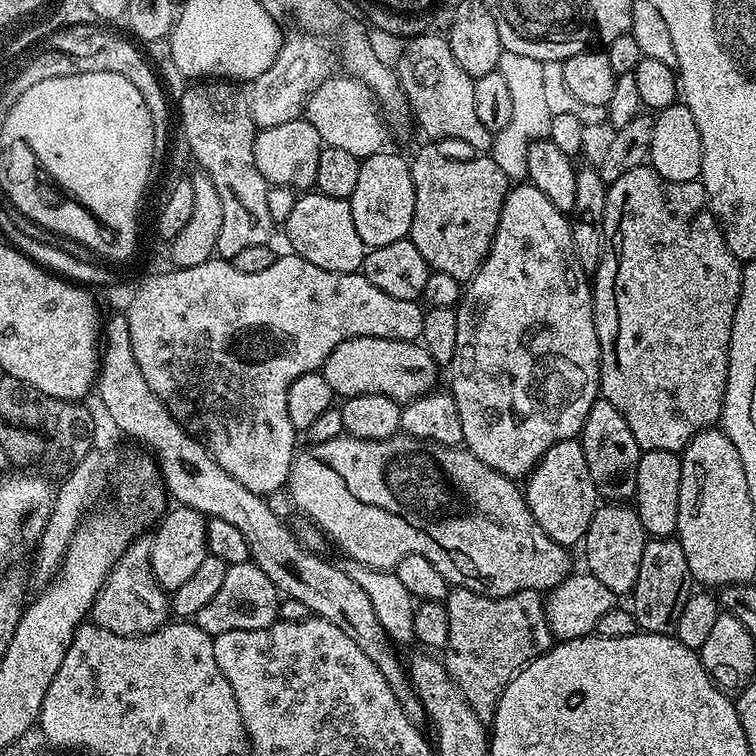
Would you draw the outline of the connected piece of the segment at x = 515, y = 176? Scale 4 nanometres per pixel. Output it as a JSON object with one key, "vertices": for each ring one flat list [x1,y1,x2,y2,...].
{"vertices":[[504,51,499,58,497,71,502,74,506,86,509,87,513,113,509,125,493,135,490,155,498,168,508,176,509,181,522,182,527,179,528,174,527,151,536,140,547,139,553,118,545,99,544,62,526,55,514,54,512,51]]}

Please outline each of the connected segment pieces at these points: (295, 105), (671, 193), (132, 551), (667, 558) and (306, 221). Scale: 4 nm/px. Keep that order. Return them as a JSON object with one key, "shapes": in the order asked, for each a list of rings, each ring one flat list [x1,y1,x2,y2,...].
{"shapes":[[[304,34,308,36,296,36,285,39,280,47,278,58,274,58,274,66,266,70,266,74,251,81,252,92,247,93,250,114,254,118,257,129,270,126,282,126,282,122,299,120,305,115,308,100,333,75,332,56,334,60,334,48,323,40,320,34]],[[641,166,634,170,626,170,622,178,608,185,606,198,606,214,604,215,604,253,600,259,598,270,594,273,592,285,592,317,598,334,600,347,600,396,626,418,626,426,630,426,630,434,634,434,634,442,645,452,650,450,666,450,677,454,683,453,684,447,698,435,703,428,711,428,724,415,724,395,728,381,728,351,730,350,730,334,734,314,740,297,742,286,741,261,726,246,724,234,717,224,712,210,708,206,708,195,699,180,690,182,670,182,662,178,650,166]],[[141,534,118,558,110,570,102,590,96,596,90,613,91,623,110,630,119,636,144,636,156,632,170,620,170,596,154,578,150,566,150,546,152,537]],[[675,538,645,539,642,550,642,566,638,566,638,582,630,593,630,611,636,619,636,627,642,632,667,636,675,633,682,606,694,591,690,566,686,566,686,554,682,554,680,541]],[[315,190,305,191,297,195,294,202,294,210,290,210,290,218,282,225,282,232,288,235,288,244,295,255,300,256,306,262,314,262,322,270,331,272,360,272,364,266,366,249,362,238,358,238,358,229,354,227,354,214,350,214,350,200,342,198,330,198,326,194]]]}

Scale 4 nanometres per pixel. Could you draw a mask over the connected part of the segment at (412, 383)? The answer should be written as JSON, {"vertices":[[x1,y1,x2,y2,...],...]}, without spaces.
{"vertices":[[350,338,338,342,330,350,322,369,330,390,337,397,347,398,358,394,382,394,394,398,402,406,417,400,437,387,438,366,424,349,423,343,394,338]]}

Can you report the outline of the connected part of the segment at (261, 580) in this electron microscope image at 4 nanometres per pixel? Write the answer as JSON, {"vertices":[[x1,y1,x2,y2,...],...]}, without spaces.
{"vertices":[[251,562,234,564,229,567,218,594,198,610,194,622,213,638,230,630,262,630,276,623,280,615,281,599,281,593,276,591,270,578,262,574,259,566]]}

